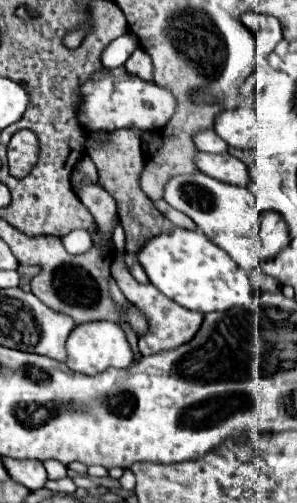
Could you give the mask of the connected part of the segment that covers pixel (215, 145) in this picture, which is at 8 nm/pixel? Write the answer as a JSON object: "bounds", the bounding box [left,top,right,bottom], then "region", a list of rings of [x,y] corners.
{"bounds":[195,130,227,154],"region":[[[207,130],[207,132],[199,132],[195,134],[195,146],[201,150],[201,152],[209,152],[209,154],[225,154],[227,152],[227,144],[225,140],[221,140],[213,130]]]}

